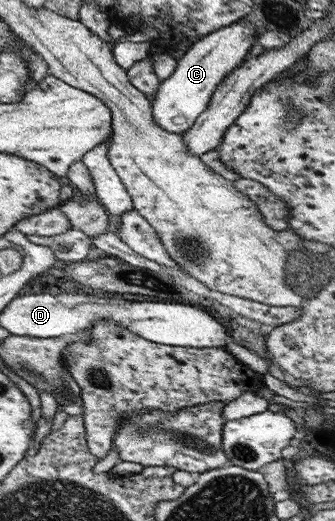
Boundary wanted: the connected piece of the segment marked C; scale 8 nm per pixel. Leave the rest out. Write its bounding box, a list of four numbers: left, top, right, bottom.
[151,20,258,134]

